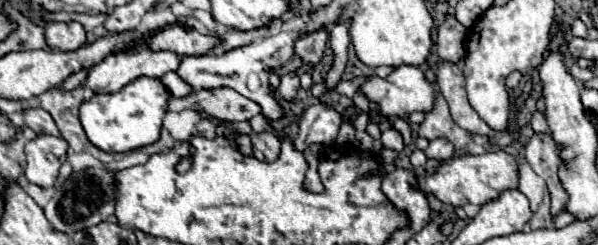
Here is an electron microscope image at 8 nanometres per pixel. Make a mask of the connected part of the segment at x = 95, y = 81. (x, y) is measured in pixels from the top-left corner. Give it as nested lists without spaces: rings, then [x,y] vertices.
[[[142,39],[142,41],[136,41],[130,51],[126,51],[126,53],[114,53],[110,57],[106,57],[102,63],[90,67],[82,85],[90,87],[94,93],[116,93],[124,85],[128,85],[130,81],[134,81],[138,77],[162,77],[168,71],[176,71],[178,63],[180,63],[180,57],[176,53],[170,53],[170,51],[152,51],[146,45],[146,41]]]

